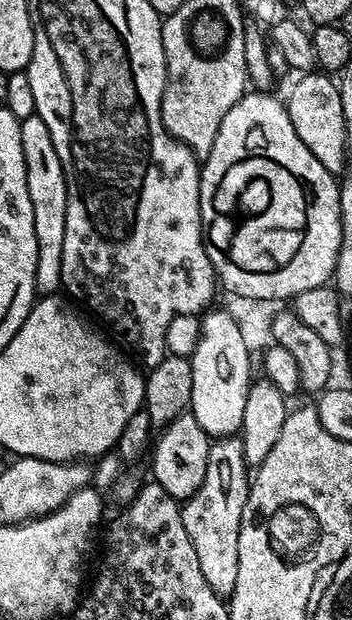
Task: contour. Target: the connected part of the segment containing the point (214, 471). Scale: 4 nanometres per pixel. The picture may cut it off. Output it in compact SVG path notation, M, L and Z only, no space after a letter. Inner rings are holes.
M239 436L213 440L208 447L206 479L192 497L183 502L180 514L182 527L194 543L198 567L206 575L206 583L222 599L231 598L234 579L238 579L238 527L242 523L242 507L246 507L250 467L244 458L244 445Z

